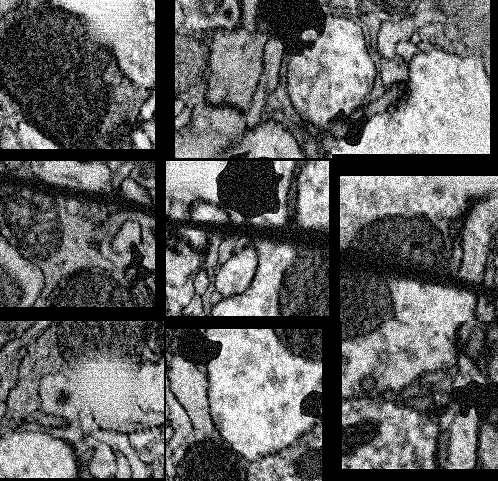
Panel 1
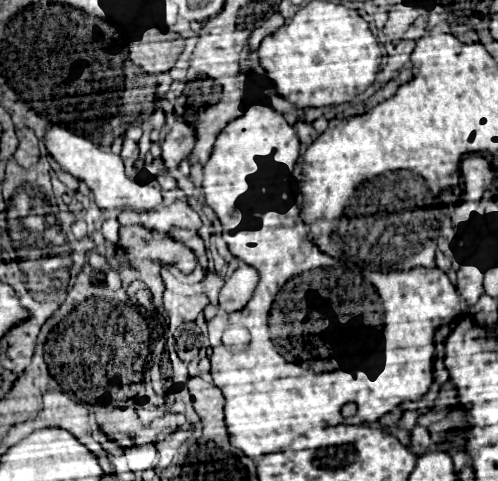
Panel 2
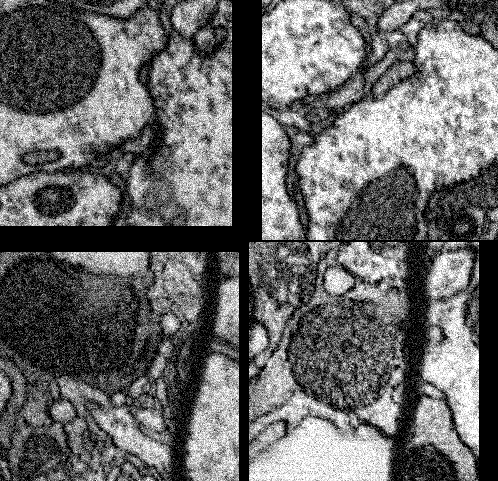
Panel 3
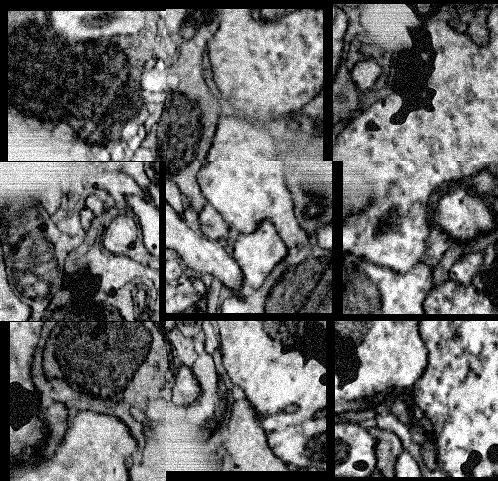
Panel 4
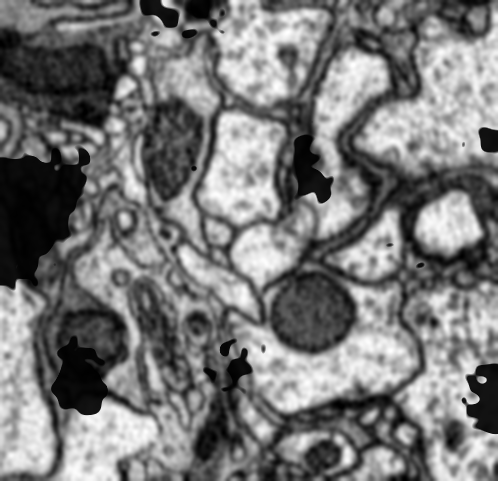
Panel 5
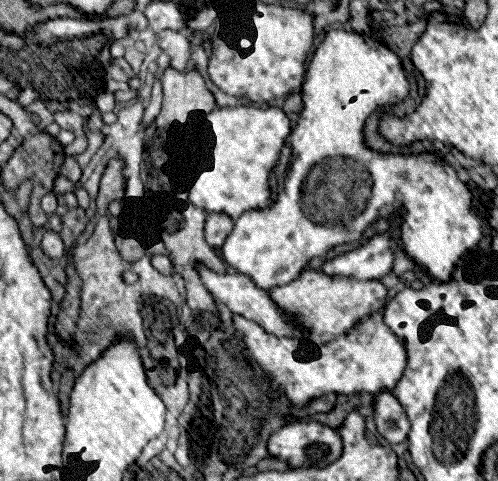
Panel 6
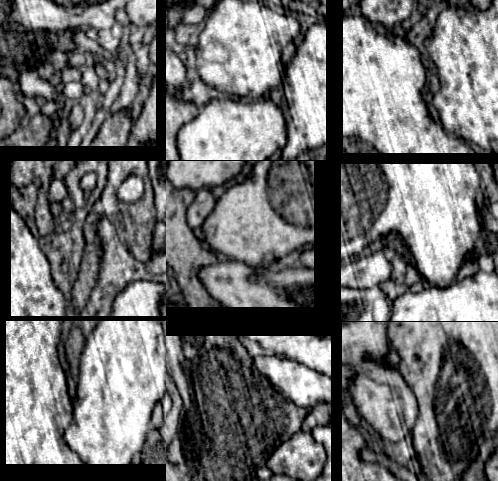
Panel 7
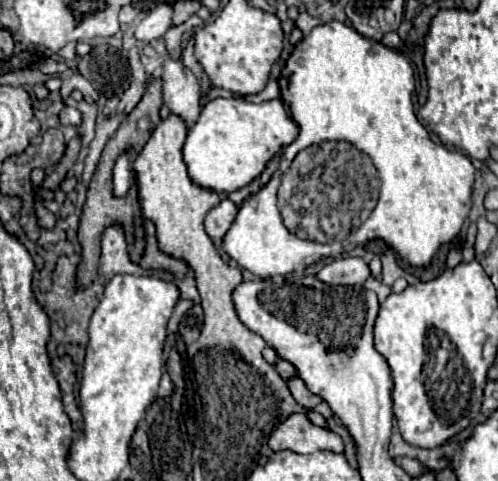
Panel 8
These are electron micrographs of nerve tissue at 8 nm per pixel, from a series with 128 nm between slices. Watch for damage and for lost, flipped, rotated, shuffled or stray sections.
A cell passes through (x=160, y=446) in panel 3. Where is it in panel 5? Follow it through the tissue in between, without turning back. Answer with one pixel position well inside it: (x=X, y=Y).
(x=235, y=292)

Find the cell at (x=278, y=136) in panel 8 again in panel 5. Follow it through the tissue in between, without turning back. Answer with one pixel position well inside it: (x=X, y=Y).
(x=239, y=186)

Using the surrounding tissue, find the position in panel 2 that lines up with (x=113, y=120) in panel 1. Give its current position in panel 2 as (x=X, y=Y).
(x=128, y=114)

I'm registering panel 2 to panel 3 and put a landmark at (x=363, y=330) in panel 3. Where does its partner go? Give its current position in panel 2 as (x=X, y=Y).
(x=111, y=327)

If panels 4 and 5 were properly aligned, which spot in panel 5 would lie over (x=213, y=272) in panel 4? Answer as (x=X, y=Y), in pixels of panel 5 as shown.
(x=213, y=280)

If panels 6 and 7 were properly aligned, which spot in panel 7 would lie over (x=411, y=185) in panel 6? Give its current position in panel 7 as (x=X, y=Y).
(x=420, y=188)

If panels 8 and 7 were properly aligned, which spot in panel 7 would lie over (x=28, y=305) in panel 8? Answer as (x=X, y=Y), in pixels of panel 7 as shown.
(x=38, y=300)

